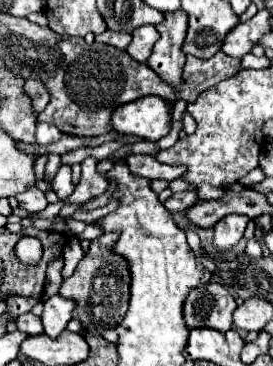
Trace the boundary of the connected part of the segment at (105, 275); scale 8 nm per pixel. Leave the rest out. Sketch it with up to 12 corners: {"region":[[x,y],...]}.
{"region":[[115,234],[93,240],[59,288],[77,302],[85,332],[119,326],[131,276],[111,254]]}

